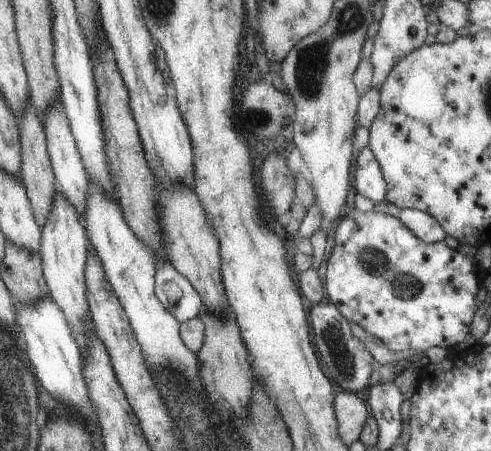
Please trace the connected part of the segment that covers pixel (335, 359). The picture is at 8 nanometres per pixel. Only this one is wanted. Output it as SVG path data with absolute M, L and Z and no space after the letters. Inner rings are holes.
M320 301L310 309L310 326L314 332L316 348L320 354L320 362L326 366L327 376L344 391L364 391L370 386L369 378L376 365L376 361L368 348L352 333L350 321L340 314L338 307L330 301L327 304Z

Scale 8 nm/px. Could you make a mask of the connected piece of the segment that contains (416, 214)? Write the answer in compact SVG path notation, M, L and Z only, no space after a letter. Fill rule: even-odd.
M402 209L398 218L426 244L444 241L447 232L430 214L418 209Z

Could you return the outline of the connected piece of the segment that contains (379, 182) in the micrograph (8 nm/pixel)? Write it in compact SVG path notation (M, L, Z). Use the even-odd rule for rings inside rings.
M368 145L360 151L356 160L355 177L358 193L374 203L386 198L387 182L373 150Z

